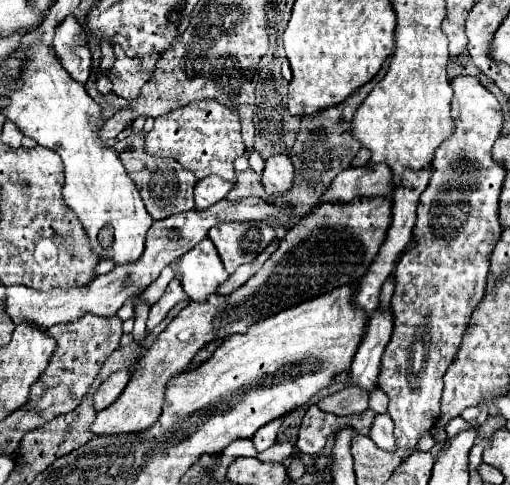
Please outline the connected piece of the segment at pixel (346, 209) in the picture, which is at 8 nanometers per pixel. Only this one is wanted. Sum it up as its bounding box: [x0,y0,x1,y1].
[91,198,391,436]

